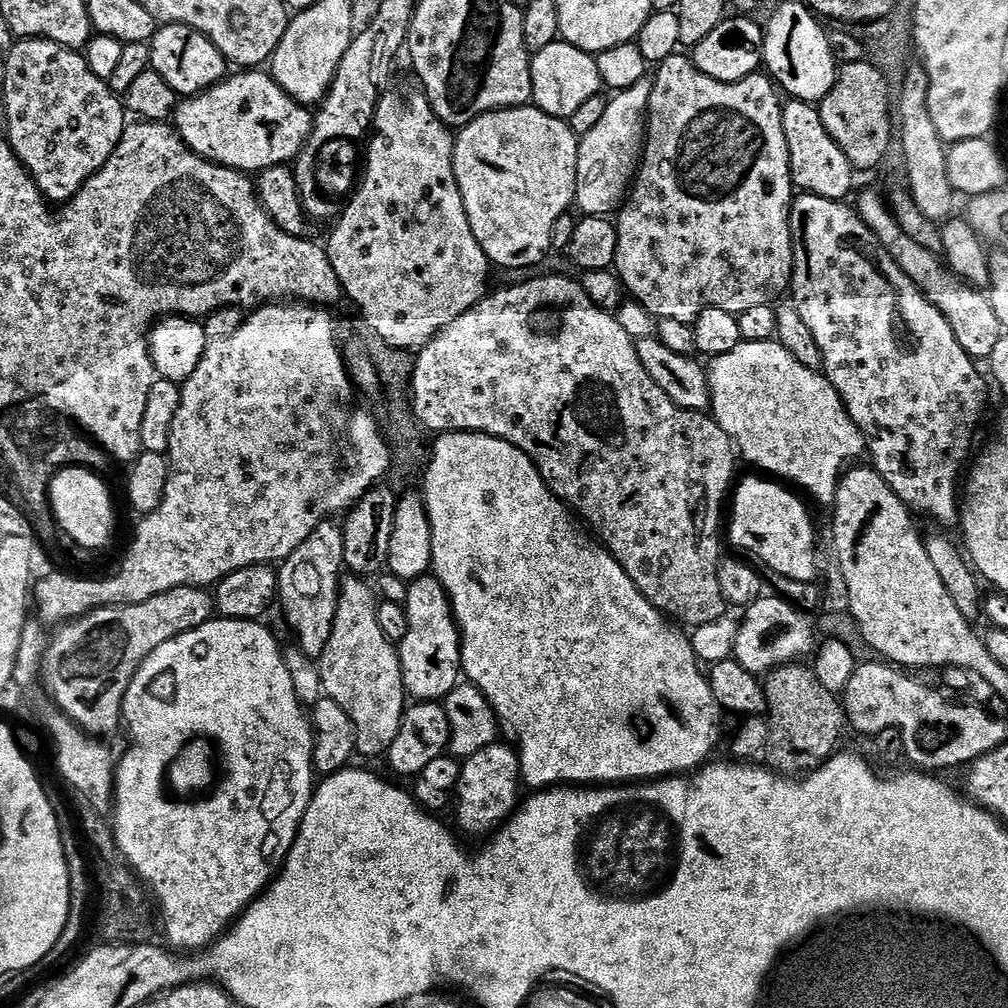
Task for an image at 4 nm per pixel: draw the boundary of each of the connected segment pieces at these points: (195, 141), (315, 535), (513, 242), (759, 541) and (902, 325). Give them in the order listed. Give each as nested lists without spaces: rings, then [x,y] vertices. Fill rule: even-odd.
[[[261,69],[237,73],[177,103],[172,122],[180,139],[205,160],[245,174],[295,161],[312,132],[313,113],[286,94],[271,73]]]
[[[325,518],[278,568],[278,606],[284,611],[284,620],[296,635],[295,647],[307,656],[318,658],[330,642],[330,630],[334,624],[336,599],[340,593],[344,551],[342,550],[343,527]]]
[[[521,106],[482,112],[455,133],[452,145],[454,178],[466,206],[470,230],[493,265],[528,268],[538,263],[553,247],[552,231],[555,223],[573,207],[576,199],[580,141],[577,133],[572,133],[570,125],[568,120],[559,120],[541,108]]]
[[[772,478],[760,479],[764,480],[744,480],[735,485],[730,500],[732,521],[726,524],[727,539],[729,536],[734,547],[749,552],[744,553],[749,557],[766,562],[770,570],[776,570],[786,578],[798,582],[815,581],[816,528],[808,517],[807,506],[795,496],[795,491],[787,492],[783,483]]]
[[[800,194],[793,199],[792,206],[788,210],[792,235],[790,303],[801,316],[806,328],[813,334],[813,341],[817,343],[818,350],[821,352],[822,374],[832,383],[834,390],[838,390],[845,410],[864,436],[867,455],[869,457],[872,455],[871,467],[875,468],[876,473],[888,483],[890,490],[894,490],[894,494],[898,494],[901,502],[908,505],[913,513],[925,512],[930,519],[937,520],[940,524],[955,525],[958,520],[958,485],[973,455],[972,439],[976,436],[976,427],[979,426],[980,415],[984,412],[984,376],[976,369],[979,368],[977,361],[968,356],[966,350],[962,350],[962,346],[958,346],[958,338],[954,338],[954,330],[950,330],[950,322],[946,322],[944,315],[921,294],[918,286],[914,286],[914,282],[910,282],[910,278],[906,278],[906,274],[898,270],[894,258],[886,254],[886,250],[862,222],[860,215],[846,205],[847,203],[839,200],[827,200],[811,194]]]

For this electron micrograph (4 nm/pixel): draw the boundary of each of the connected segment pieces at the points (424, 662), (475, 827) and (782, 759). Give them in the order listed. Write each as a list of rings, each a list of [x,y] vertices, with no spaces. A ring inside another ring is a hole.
[[[425,574],[411,581],[408,593],[404,599],[404,613],[406,614],[406,634],[398,641],[404,691],[416,702],[440,702],[449,696],[461,683],[462,669],[460,666],[460,630],[456,620],[452,617],[452,604],[448,601],[448,594],[444,587],[436,580],[435,575]]]
[[[511,743],[509,744],[491,744],[463,761],[460,781],[454,793],[457,824],[455,827],[461,833],[464,831],[468,836],[487,837],[495,833],[498,826],[516,811],[521,799],[520,788],[522,789],[520,753]]]
[[[800,662],[783,664],[763,677],[764,697],[768,703],[766,721],[768,740],[762,751],[767,767],[777,774],[807,774],[833,755],[840,740],[840,727],[846,717],[837,693],[818,682],[811,667]]]

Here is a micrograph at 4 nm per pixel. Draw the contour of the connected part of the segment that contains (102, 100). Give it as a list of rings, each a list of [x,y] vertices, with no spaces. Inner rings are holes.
[[[20,38],[13,43],[3,61],[6,66],[4,116],[8,119],[6,139],[14,155],[32,176],[45,200],[67,202],[98,169],[111,158],[126,127],[126,108],[112,91],[109,81],[90,70],[87,55],[53,40]]]

